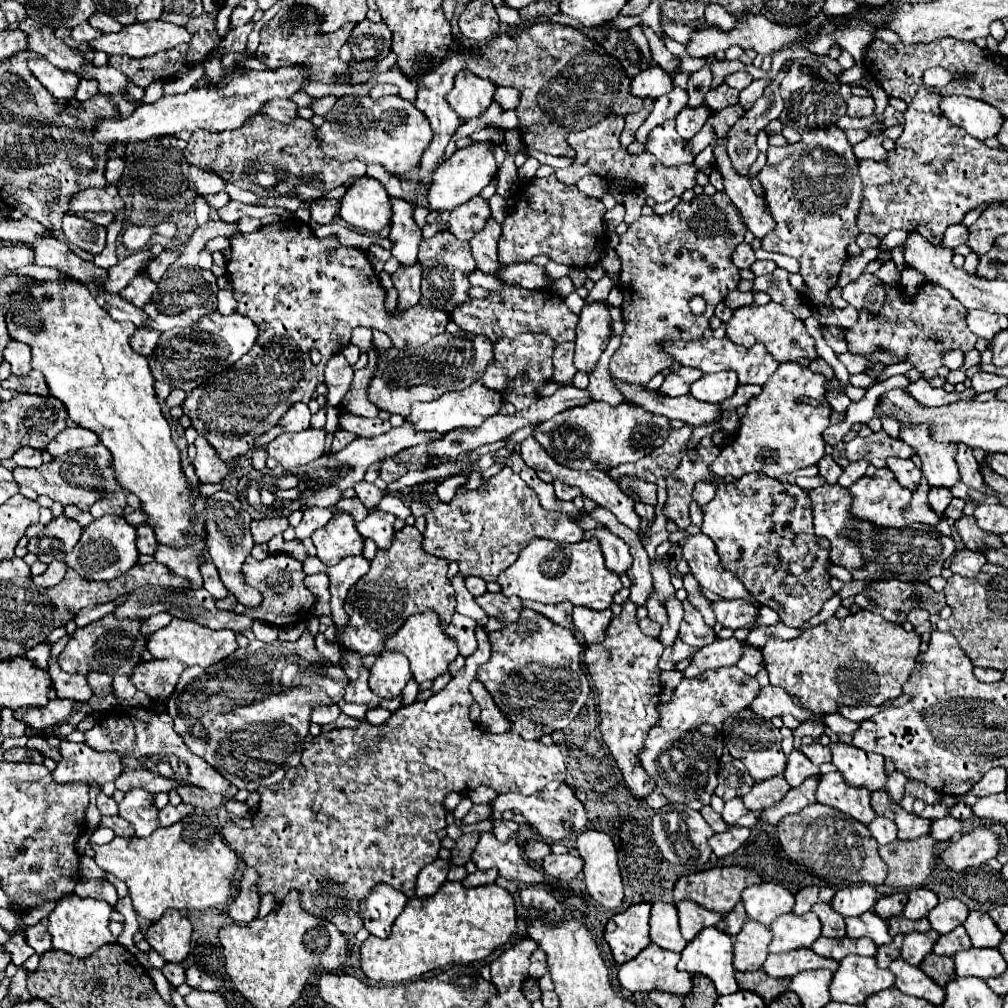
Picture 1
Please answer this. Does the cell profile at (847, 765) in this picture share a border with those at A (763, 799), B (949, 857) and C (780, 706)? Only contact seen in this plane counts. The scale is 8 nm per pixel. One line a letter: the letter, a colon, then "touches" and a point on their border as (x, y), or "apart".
A: apart
B: apart
C: apart

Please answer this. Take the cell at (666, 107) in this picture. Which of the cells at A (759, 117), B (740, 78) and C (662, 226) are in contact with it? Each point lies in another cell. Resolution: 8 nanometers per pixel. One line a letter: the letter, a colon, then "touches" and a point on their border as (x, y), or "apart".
A: apart
B: apart
C: apart

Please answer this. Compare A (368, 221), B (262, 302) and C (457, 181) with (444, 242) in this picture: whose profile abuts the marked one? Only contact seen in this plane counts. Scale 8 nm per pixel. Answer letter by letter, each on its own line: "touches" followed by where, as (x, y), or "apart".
A: apart
B: touches (440, 309)
C: apart

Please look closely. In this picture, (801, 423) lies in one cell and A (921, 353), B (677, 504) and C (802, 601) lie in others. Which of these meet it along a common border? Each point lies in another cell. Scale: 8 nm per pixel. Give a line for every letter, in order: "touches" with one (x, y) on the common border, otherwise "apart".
A: apart
B: touches (710, 468)
C: touches (757, 472)

